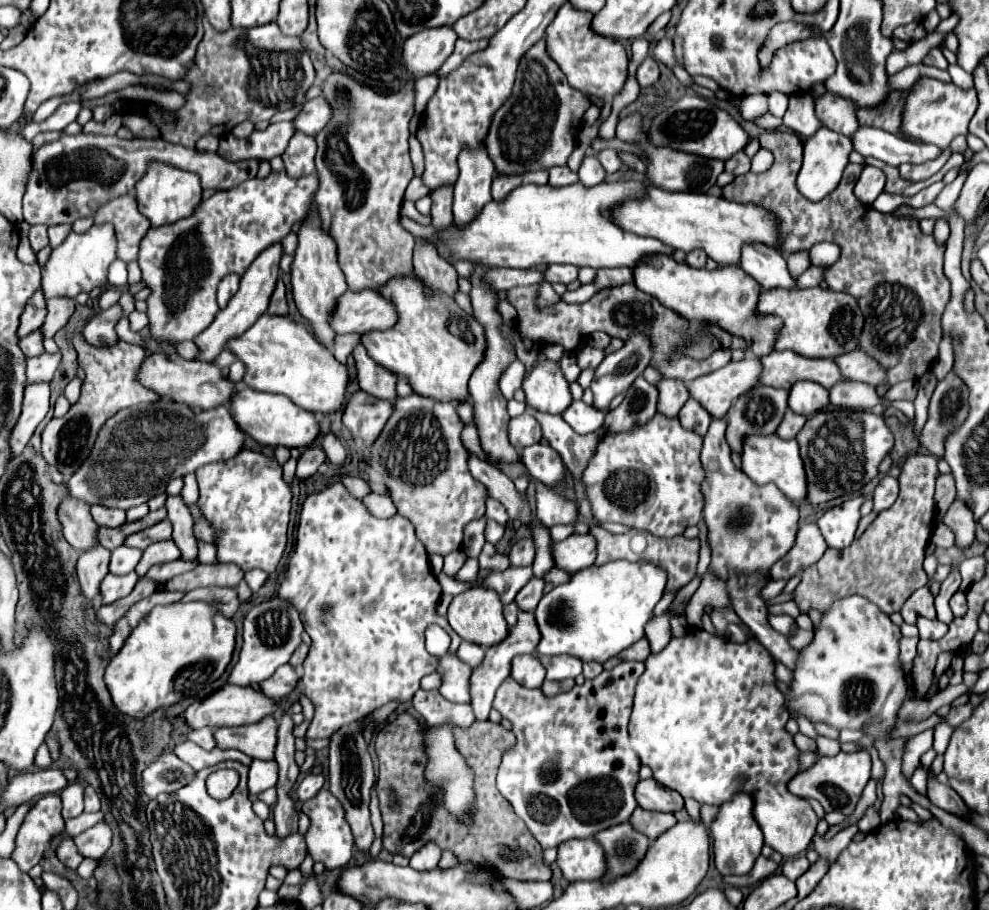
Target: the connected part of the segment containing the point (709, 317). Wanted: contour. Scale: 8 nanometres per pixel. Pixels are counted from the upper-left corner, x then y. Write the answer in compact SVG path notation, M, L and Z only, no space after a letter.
M653 255L641 259L641 265L633 267L633 277L641 291L651 293L661 301L661 305L667 305L683 317L689 317L689 321L705 321L735 337L741 337L749 343L749 351L755 357L763 357L773 351L783 321L773 315L757 313L761 285L757 285L753 277L745 275L741 267L721 267L707 271L693 269L685 263L675 263L669 255Z

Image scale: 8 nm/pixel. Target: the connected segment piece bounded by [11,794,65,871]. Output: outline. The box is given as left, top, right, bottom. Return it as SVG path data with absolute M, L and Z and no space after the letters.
M51 794L41 797L27 813L17 833L17 847L11 855L21 871L29 871L31 867L35 867L43 859L45 849L63 835L65 821L61 809L59 795Z

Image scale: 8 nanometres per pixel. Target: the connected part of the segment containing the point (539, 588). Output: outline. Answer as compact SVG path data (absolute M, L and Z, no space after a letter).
M531 577L531 579L527 581L527 585L525 585L525 587L517 593L517 597L515 597L517 607L519 607L521 611L535 611L539 599L543 597L543 587L545 587L543 579Z

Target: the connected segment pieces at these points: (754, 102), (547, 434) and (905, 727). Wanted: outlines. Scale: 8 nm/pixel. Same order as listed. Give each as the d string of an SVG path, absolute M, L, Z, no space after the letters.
M747 95L747 97L743 97L739 111L741 111L745 121L753 121L755 117L759 117L767 111L767 95Z
M531 409L531 413L533 413L533 417L537 417L539 425L543 427L543 437L563 457L565 465L569 467L569 471L571 471L571 475L575 479L579 511L587 519L593 519L591 511L589 511L589 503L581 497L581 485L577 483L577 479L579 479L581 471L585 469L589 457L595 453L595 447L597 447L597 443L601 439L599 433L593 431L593 433L587 433L587 435L579 435L579 433L573 433L573 429L569 429L569 425L557 415L537 413L535 409Z
M933 714L930 718L920 722L899 722L893 730L893 738L913 737L928 728L933 728L942 718Z

